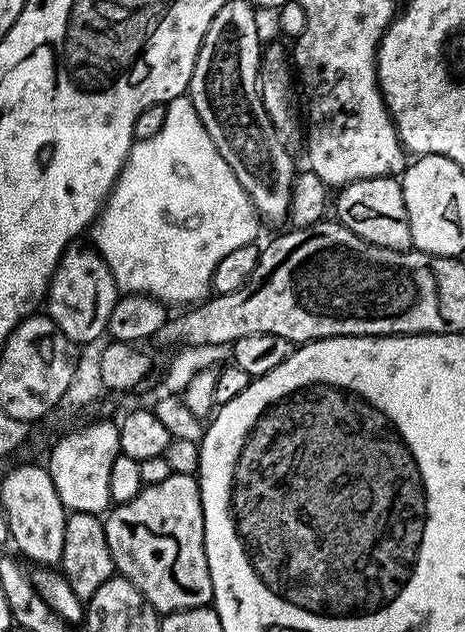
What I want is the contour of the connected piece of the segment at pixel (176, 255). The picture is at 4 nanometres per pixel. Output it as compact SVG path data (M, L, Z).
M166 117L164 127L160 127L157 135L152 135L152 139L135 141L130 147L130 153L126 156L126 162L120 171L118 180L114 182L106 204L102 206L102 212L98 214L92 226L92 234L94 233L92 244L108 263L114 276L114 282L118 284L118 288L123 294L143 293L149 297L155 297L170 307L173 305L182 305L178 307L193 306L195 303L201 302L211 292L211 281L220 259L224 259L224 255L232 255L232 251L236 251L236 247L255 244L254 236L258 233L259 214L256 212L254 204L248 199L244 187L240 187L236 175L232 175L232 167L228 167L228 163L224 163L224 155L220 155L220 151L216 151L216 143L202 145L204 130L206 130L204 123L194 121L194 117Z

